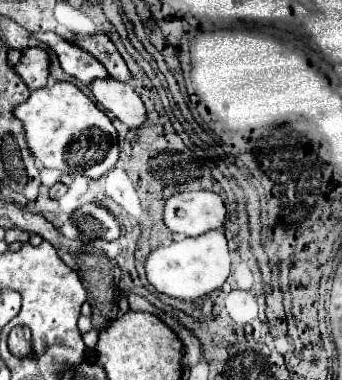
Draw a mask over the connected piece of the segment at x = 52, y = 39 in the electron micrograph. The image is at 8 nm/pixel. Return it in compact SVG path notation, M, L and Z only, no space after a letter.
M35 33L35 37L57 53L65 73L83 81L85 85L91 85L91 81L95 79L109 79L109 73L101 67L101 63L91 53L85 53L81 47L77 47L75 43L69 43L55 33Z

